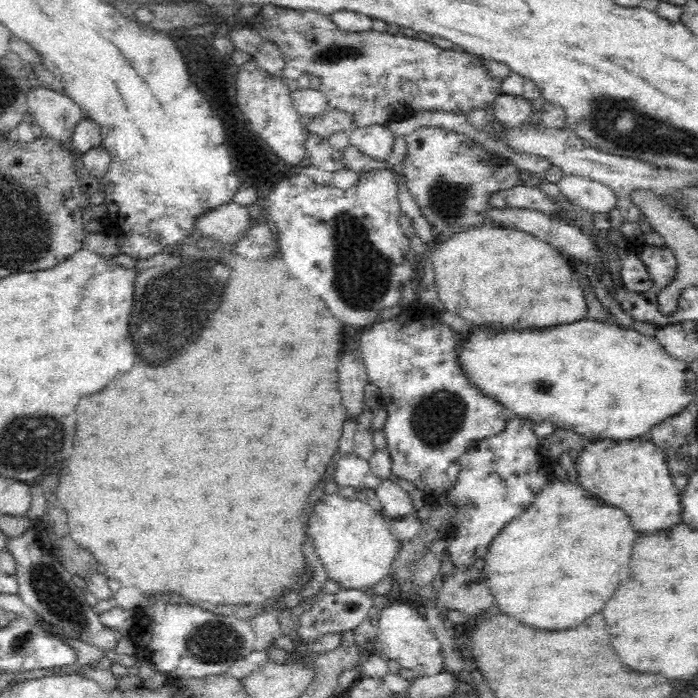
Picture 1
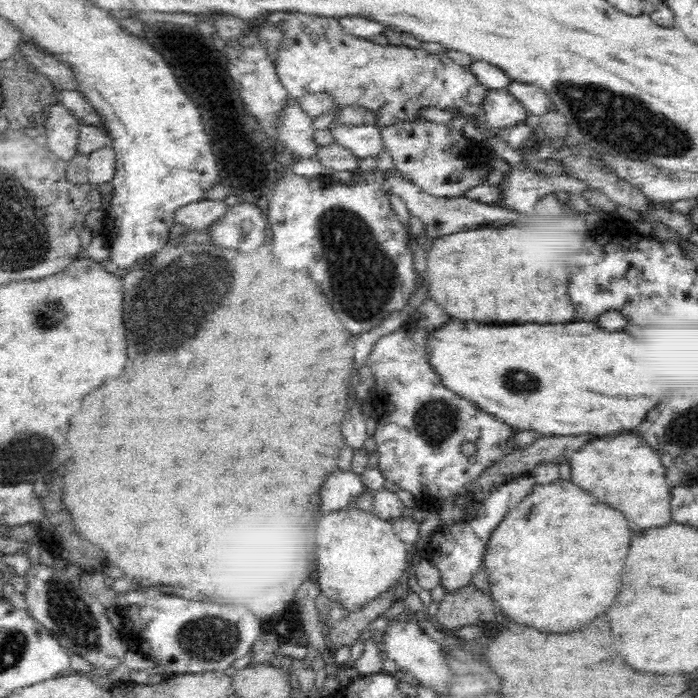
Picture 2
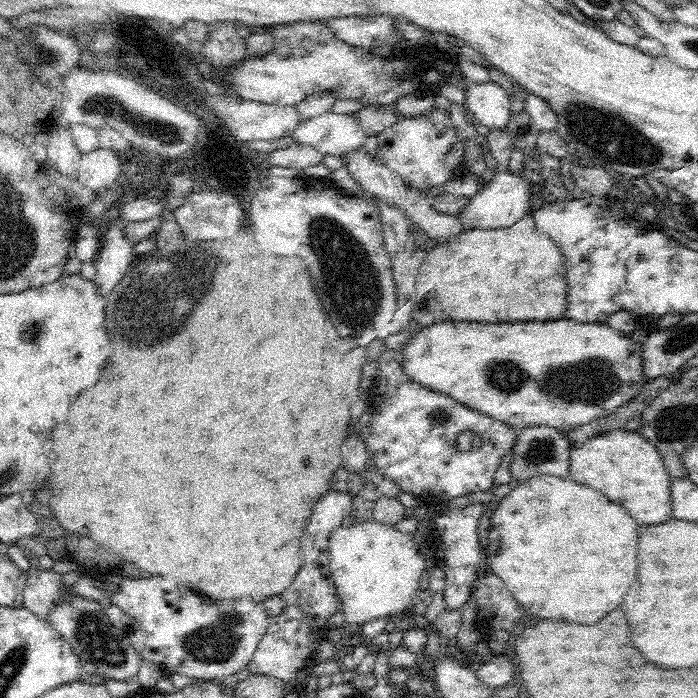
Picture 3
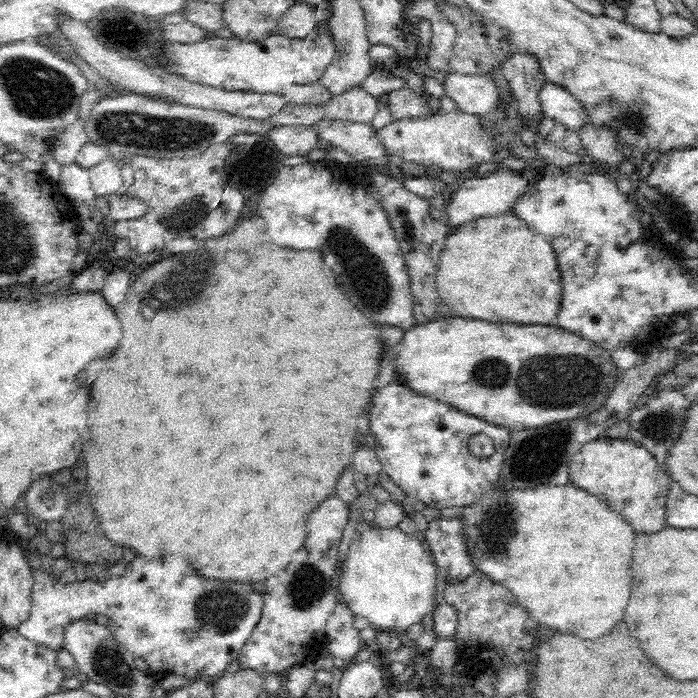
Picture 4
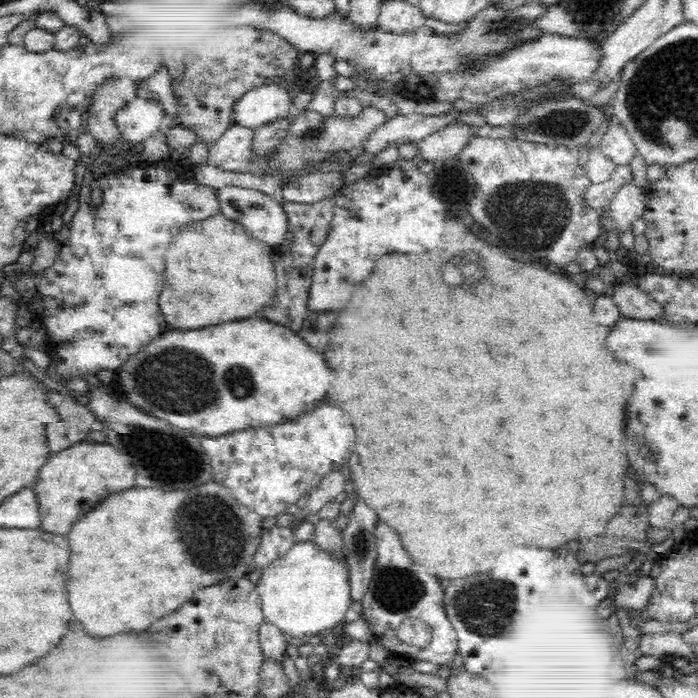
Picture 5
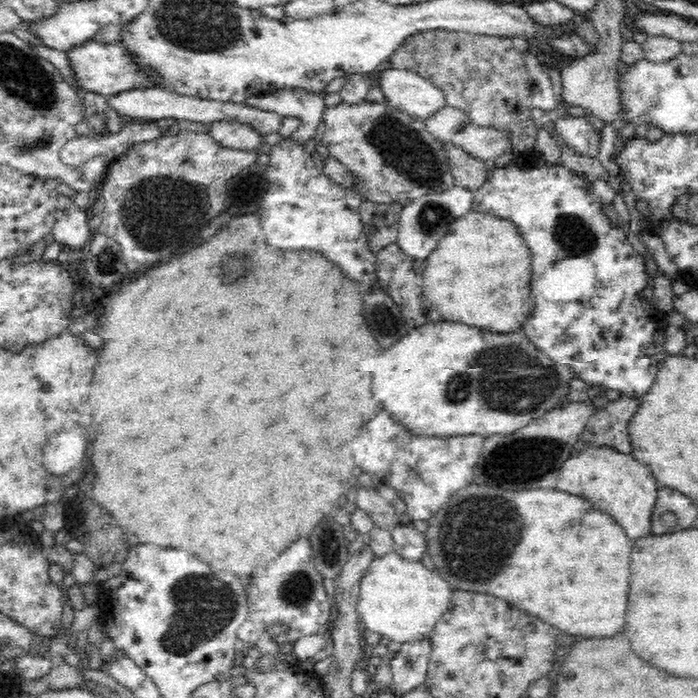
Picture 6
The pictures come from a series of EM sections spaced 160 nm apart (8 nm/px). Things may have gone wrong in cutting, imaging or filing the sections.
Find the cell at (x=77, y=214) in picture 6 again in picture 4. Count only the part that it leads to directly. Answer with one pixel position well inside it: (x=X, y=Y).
(x=76, y=184)

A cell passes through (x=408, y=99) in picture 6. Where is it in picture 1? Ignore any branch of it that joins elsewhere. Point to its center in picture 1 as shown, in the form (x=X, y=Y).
(x=511, y=111)

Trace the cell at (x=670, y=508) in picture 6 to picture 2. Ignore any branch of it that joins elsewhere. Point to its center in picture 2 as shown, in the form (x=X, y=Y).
(x=689, y=505)

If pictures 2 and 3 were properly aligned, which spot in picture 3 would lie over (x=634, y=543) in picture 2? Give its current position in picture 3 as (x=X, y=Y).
(x=642, y=537)

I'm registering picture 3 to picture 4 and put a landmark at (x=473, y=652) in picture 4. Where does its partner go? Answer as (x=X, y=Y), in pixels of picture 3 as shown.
(x=469, y=644)

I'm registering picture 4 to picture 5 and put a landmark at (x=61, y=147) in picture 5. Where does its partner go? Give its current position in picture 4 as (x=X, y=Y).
(x=654, y=144)

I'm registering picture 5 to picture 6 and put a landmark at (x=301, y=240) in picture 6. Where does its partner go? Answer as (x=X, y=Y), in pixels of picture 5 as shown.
(x=396, y=242)

